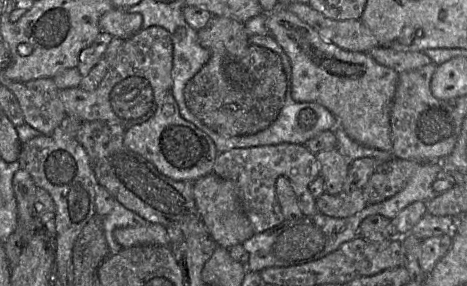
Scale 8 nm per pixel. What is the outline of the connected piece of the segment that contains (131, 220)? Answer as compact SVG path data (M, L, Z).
M116 199L112 211L103 217L103 229L110 255L118 254L124 248L120 246L113 237L116 228L139 227L151 224L138 214L125 208Z

